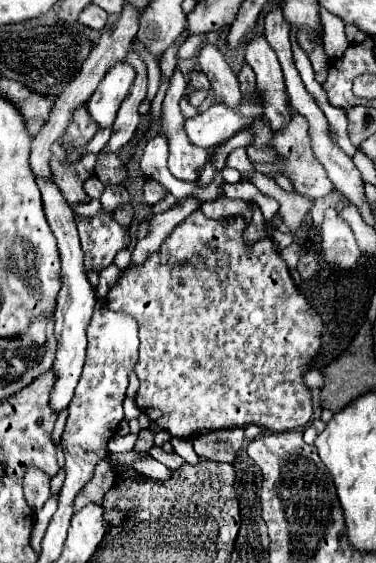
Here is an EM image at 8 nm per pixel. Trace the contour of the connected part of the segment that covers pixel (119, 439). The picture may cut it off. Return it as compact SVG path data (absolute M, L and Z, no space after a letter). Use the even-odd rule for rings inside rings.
M128 434L128 436L112 436L110 444L108 444L108 450L118 454L118 452L130 452L134 448L134 442L136 442L136 434Z

